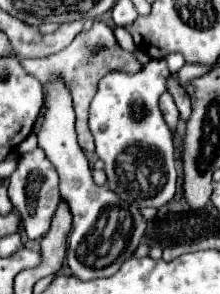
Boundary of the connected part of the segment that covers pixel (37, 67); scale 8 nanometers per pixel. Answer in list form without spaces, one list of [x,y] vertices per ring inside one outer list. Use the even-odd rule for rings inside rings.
[[[96,22],[92,26],[92,30],[88,32],[80,32],[74,42],[64,48],[62,52],[58,54],[52,54],[52,56],[46,56],[46,58],[36,58],[36,60],[22,60],[22,66],[28,70],[28,74],[32,74],[38,78],[40,83],[44,86],[50,81],[50,78],[54,74],[59,74],[61,78],[64,78],[66,86],[70,88],[72,92],[72,100],[74,100],[74,112],[76,115],[75,130],[78,134],[78,144],[84,152],[94,152],[94,140],[92,140],[92,134],[88,130],[88,106],[90,106],[90,100],[94,98],[96,94],[96,86],[98,86],[98,80],[108,74],[110,70],[126,70],[126,72],[138,72],[140,70],[140,64],[138,60],[126,52],[114,38],[112,34],[112,28],[106,26],[104,22]]]

